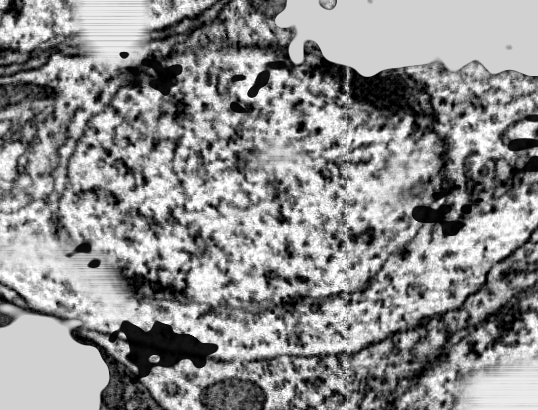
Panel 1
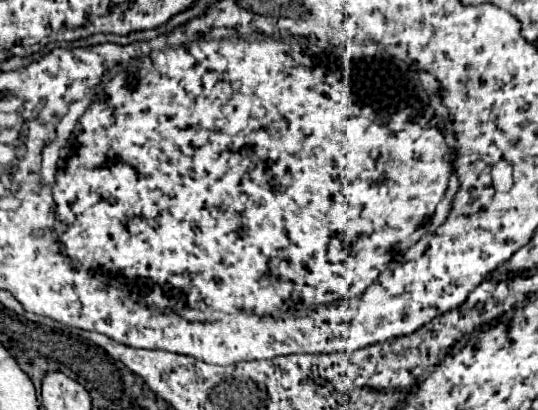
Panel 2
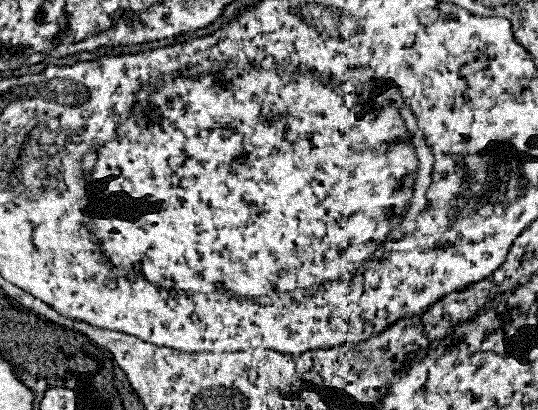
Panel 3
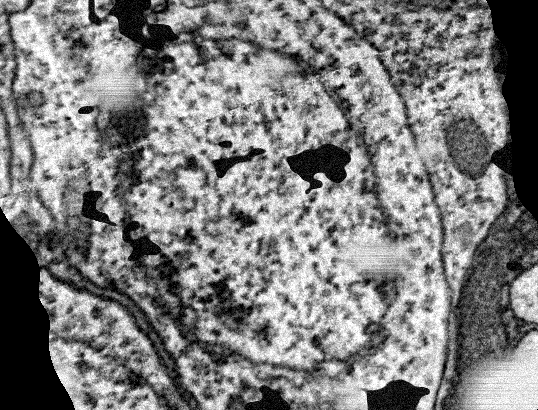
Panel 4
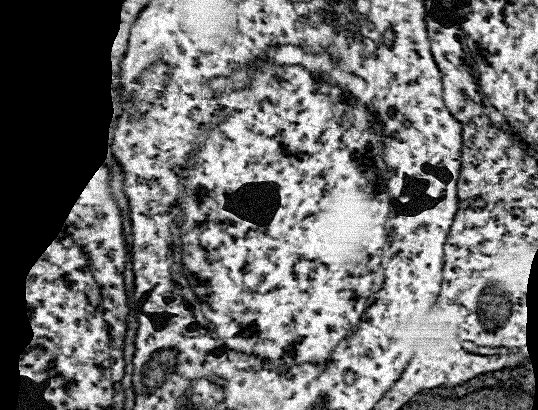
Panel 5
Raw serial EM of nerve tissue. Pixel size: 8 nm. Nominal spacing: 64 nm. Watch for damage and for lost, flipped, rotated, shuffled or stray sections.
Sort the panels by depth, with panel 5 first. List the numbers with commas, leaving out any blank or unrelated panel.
5, 3, 4, 1, 2

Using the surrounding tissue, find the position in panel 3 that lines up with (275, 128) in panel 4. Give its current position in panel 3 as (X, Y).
(314, 228)

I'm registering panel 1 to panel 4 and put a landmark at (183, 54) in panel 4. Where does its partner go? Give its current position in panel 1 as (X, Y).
(416, 169)

